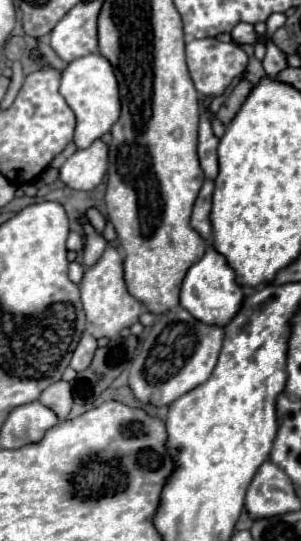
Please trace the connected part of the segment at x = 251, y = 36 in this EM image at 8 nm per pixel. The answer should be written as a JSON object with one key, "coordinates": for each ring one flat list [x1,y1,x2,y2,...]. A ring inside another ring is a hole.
{"coordinates":[[240,22,240,24,236,24,230,36,232,36,236,42,240,42,240,44,254,44,254,42,262,40,260,36,256,36,256,32,254,32,254,26,252,26,252,24,246,24,246,22]]}

